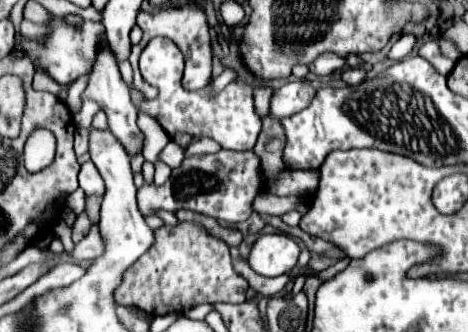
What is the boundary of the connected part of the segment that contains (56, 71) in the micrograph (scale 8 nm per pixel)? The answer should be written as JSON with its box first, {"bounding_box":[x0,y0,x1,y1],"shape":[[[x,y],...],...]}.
{"bounding_box":[20,16,104,86],"shape":[[[50,16],[44,22],[44,26],[50,32],[46,32],[36,40],[20,36],[20,46],[26,52],[26,56],[32,60],[34,68],[44,70],[44,74],[48,74],[62,86],[68,86],[72,80],[76,80],[82,74],[88,74],[96,58],[96,46],[100,36],[104,34],[104,26],[90,20],[84,20],[80,26],[72,26],[72,24],[66,24],[64,18],[54,18],[54,16]]]}

